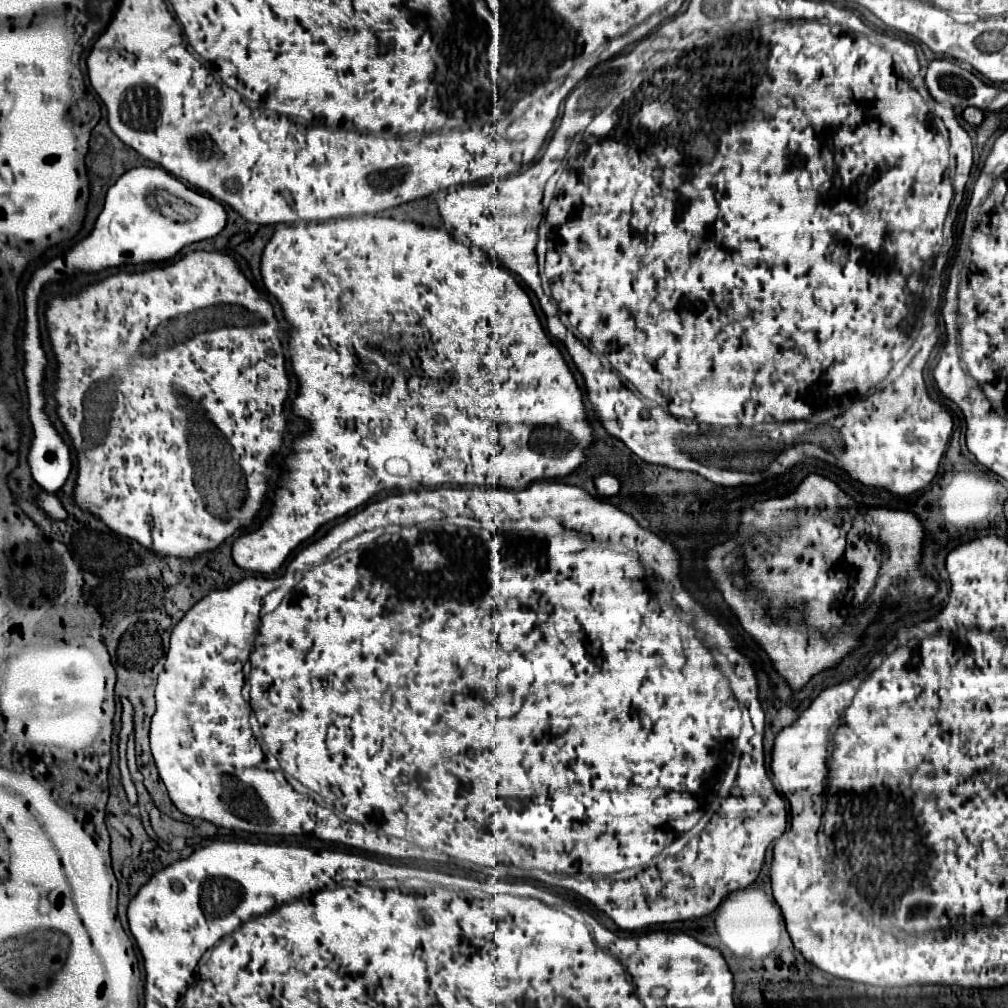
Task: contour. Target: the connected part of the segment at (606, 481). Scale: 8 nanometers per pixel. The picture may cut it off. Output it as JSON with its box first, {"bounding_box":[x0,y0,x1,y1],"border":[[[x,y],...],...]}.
{"bounding_box":[595,475,621,497],"border":[[[599,475],[595,479],[595,487],[603,497],[615,497],[619,493],[619,489],[621,489],[619,481],[613,475]]]}

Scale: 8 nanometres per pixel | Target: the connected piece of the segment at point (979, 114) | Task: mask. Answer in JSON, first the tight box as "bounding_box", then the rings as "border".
{"bounding_box":[963,107,985,125],"border":[[[967,107],[965,111],[963,111],[963,119],[969,123],[969,125],[981,125],[983,123],[983,117],[985,117],[985,113],[981,111],[981,109],[975,109],[975,107]]]}

